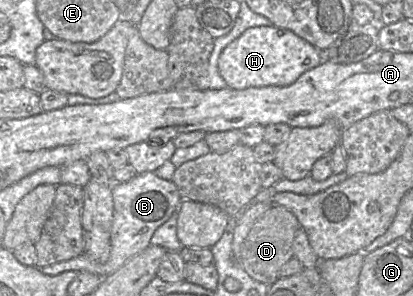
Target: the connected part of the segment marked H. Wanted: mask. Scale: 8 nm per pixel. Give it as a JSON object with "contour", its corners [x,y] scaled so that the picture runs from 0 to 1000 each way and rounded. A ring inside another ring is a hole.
{"contour":[[[666,88],[610,91],[552,149],[528,199],[528,236],[550,297],[700,291],[734,247],[777,216],[785,182],[697,98]]]}

